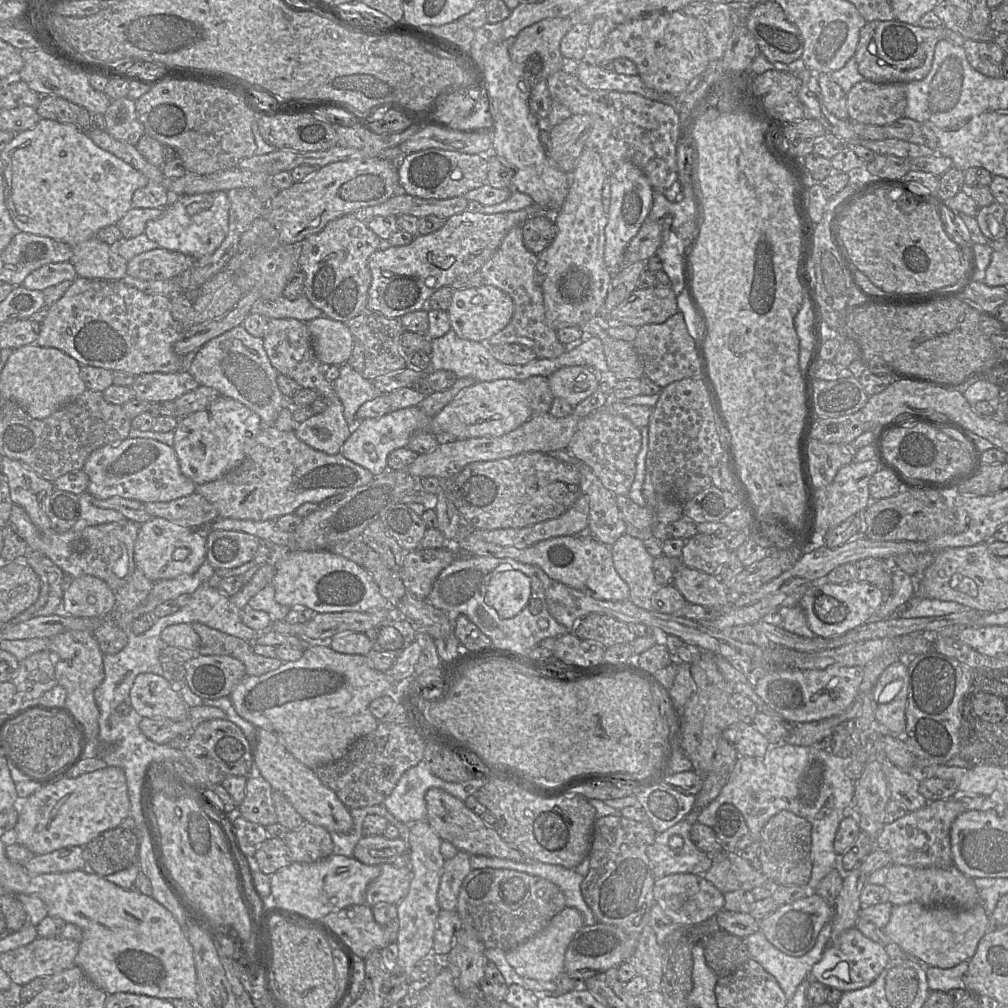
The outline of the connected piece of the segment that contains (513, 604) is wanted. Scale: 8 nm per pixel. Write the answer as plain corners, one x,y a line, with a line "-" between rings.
520,571
494,573
487,585
485,602
502,618
513,618
528,604
532,593
531,581

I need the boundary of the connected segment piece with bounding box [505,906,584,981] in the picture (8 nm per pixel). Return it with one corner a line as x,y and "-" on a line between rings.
565,906
535,936
505,953
508,963
522,977
541,981
556,981
564,974
564,960
568,945
577,931
584,926
582,914

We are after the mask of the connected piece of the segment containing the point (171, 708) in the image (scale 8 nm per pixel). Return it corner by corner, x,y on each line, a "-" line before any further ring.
153,674
137,675
129,693
130,703
141,717
184,720
189,706
166,678

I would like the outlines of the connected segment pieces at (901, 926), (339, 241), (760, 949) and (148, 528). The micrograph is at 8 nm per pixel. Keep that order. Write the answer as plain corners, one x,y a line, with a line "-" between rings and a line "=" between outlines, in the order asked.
917,902
893,907
890,921
883,928
885,934
910,957
924,966
952,968
962,961
969,961
976,952
981,938
990,930
990,917
984,906
969,910
949,906
926,906
=
353,214
330,221
320,232
309,236
299,244
298,270
305,275
304,296
329,319
346,324
358,316
367,309
368,292
372,280
369,258
379,250
380,242
381,238
=
829,922
821,929
814,947
799,957
788,955
776,948
761,930
744,939
750,958
774,976
787,1000
790,1000
799,985
811,978
812,967
821,960
824,951
831,945
831,932
832,924
=
152,518
140,525
134,546
134,561
149,580
174,579
182,574
194,574
207,560
206,533
190,529
162,518

